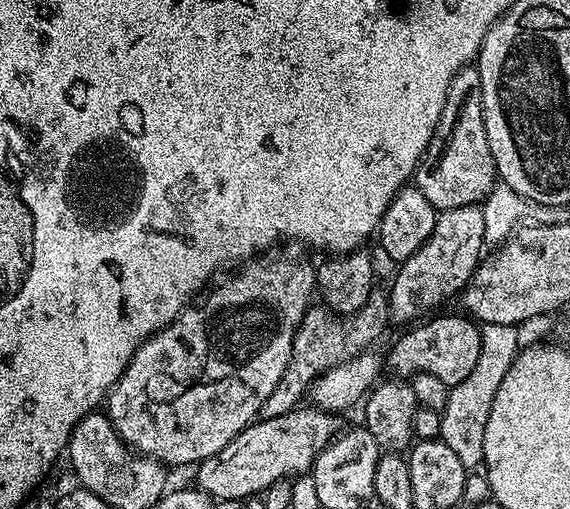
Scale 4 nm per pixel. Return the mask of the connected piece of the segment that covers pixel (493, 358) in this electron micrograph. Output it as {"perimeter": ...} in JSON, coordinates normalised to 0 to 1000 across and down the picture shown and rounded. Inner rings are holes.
{"perimeter":[[[844,637],[844,686],[840,711],[833,711],[833,727],[812,743],[812,750],[793,756],[781,802],[774,811],[774,862],[791,876],[793,888],[805,898],[805,908],[819,923],[837,923],[846,917],[847,851],[854,845],[854,821],[861,821],[861,790],[868,790],[868,774],[875,774],[875,750],[889,743],[889,727],[904,711],[911,690],[907,676],[909,646],[898,637]]]}

